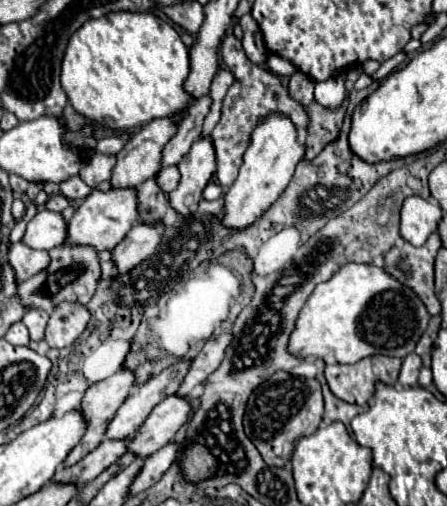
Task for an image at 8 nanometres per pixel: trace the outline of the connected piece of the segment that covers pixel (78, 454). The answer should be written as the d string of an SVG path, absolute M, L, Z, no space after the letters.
M119 370L111 378L91 384L87 388L81 400L81 406L79 406L79 412L87 420L87 428L85 428L81 442L65 458L65 466L77 464L83 456L87 456L91 450L95 450L101 444L105 426L109 424L111 416L117 412L117 408L127 398L133 386L133 380L135 380L133 372Z

